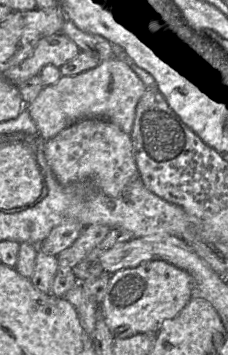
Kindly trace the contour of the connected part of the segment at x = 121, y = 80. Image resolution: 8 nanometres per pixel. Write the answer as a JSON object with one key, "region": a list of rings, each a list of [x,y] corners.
{"region":[[[113,57],[80,74],[61,76],[56,83],[45,86],[36,99],[27,104],[27,109],[45,141],[85,118],[108,120],[130,135],[137,103],[145,92],[146,87],[131,68]]]}

